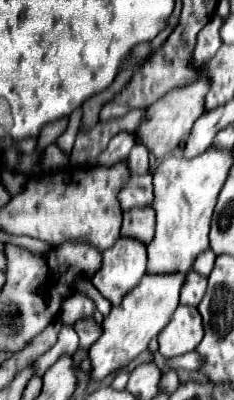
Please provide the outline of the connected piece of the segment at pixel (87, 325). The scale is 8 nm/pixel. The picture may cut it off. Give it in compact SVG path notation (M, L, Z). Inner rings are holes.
M89 316L89 320L79 320L73 328L75 328L75 332L81 338L81 344L79 346L85 348L85 350L89 350L89 346L102 334L101 325L95 322L93 316Z

